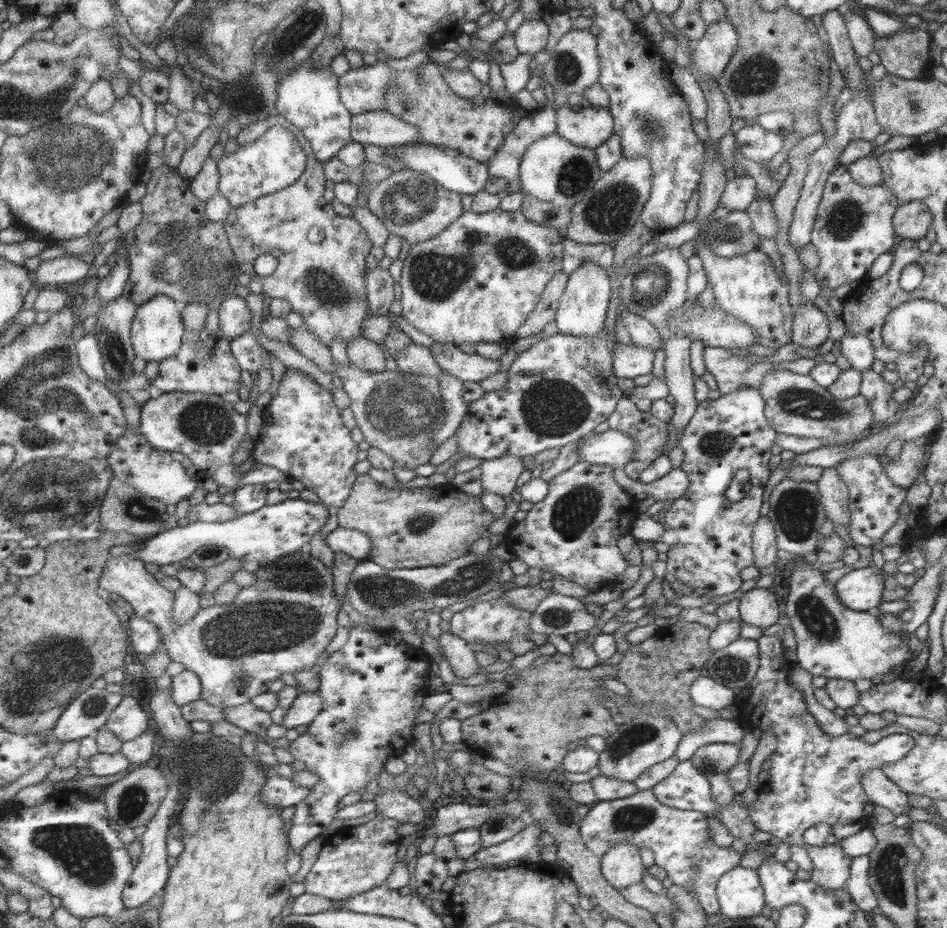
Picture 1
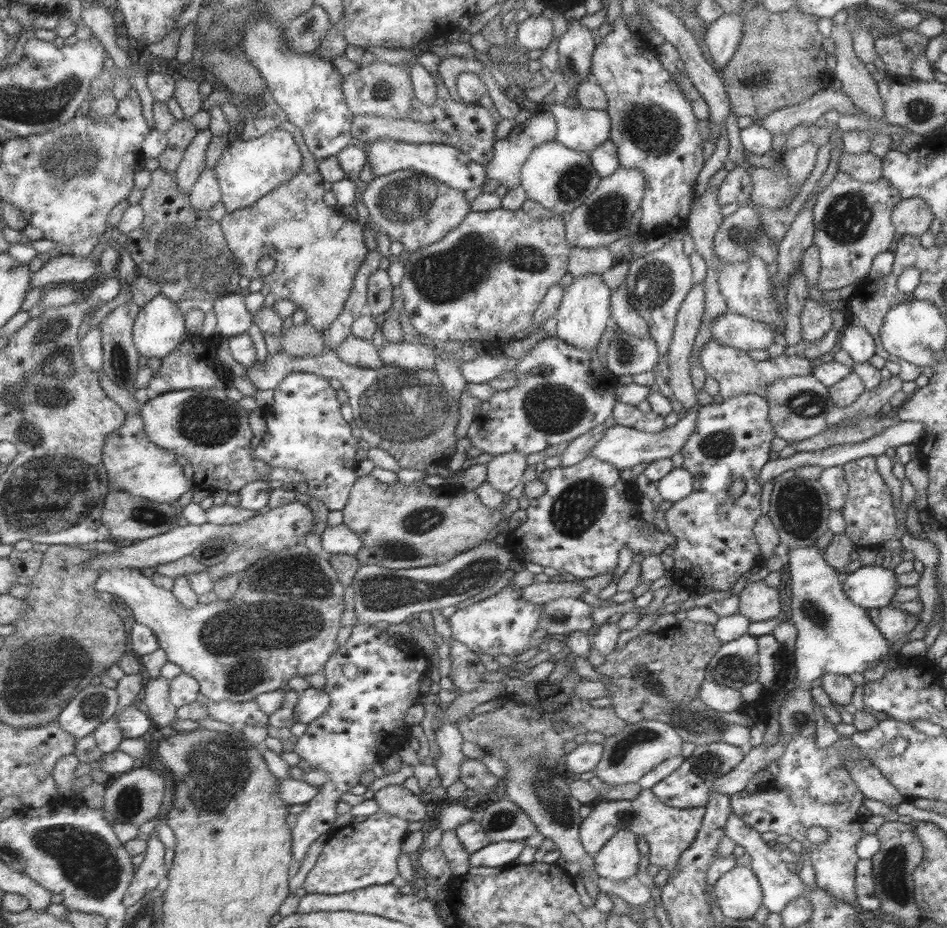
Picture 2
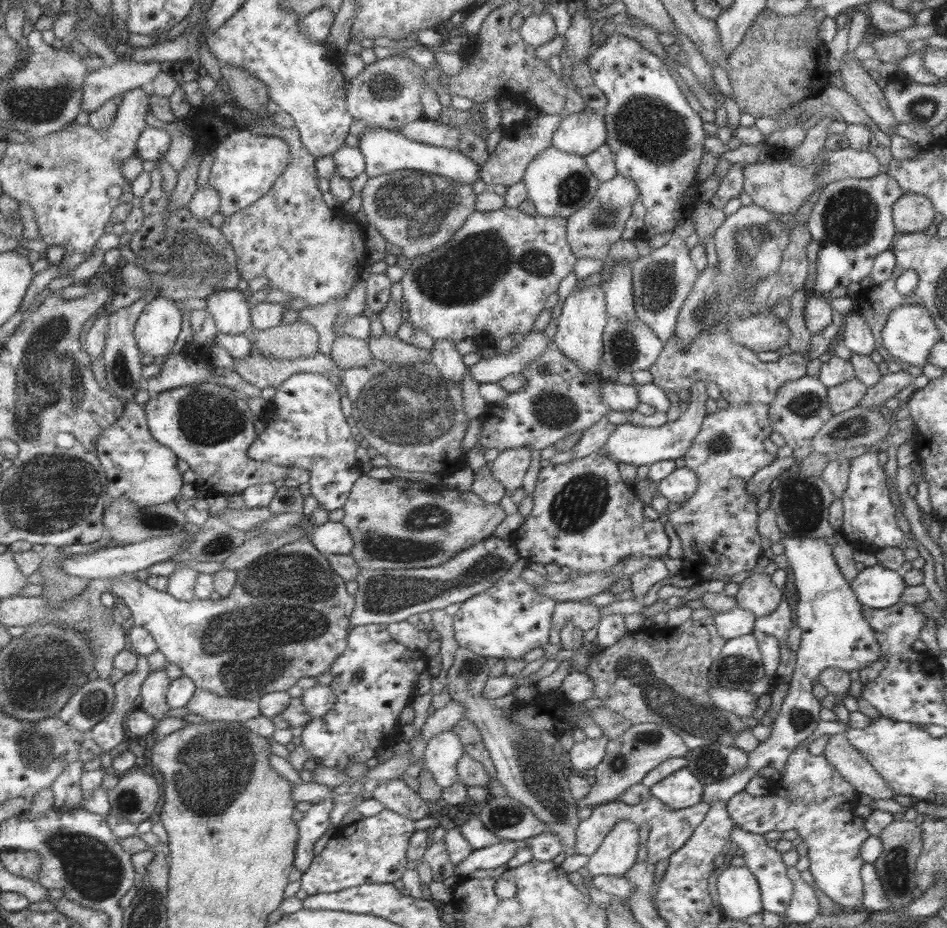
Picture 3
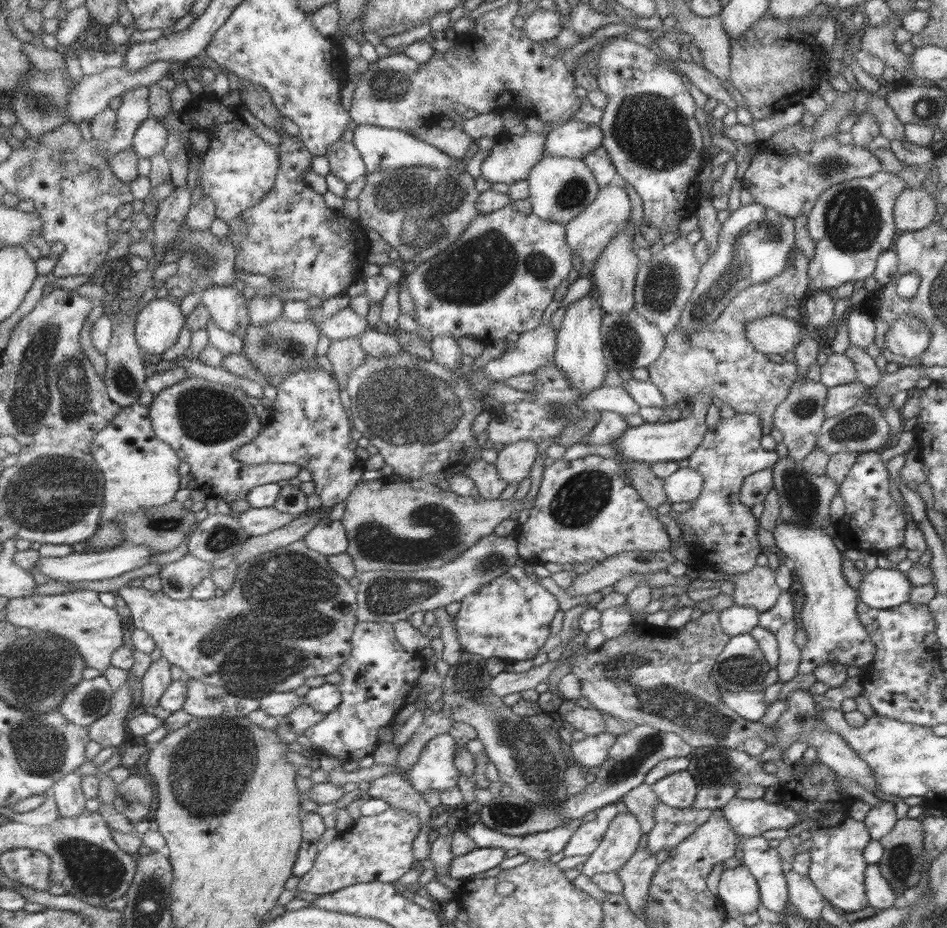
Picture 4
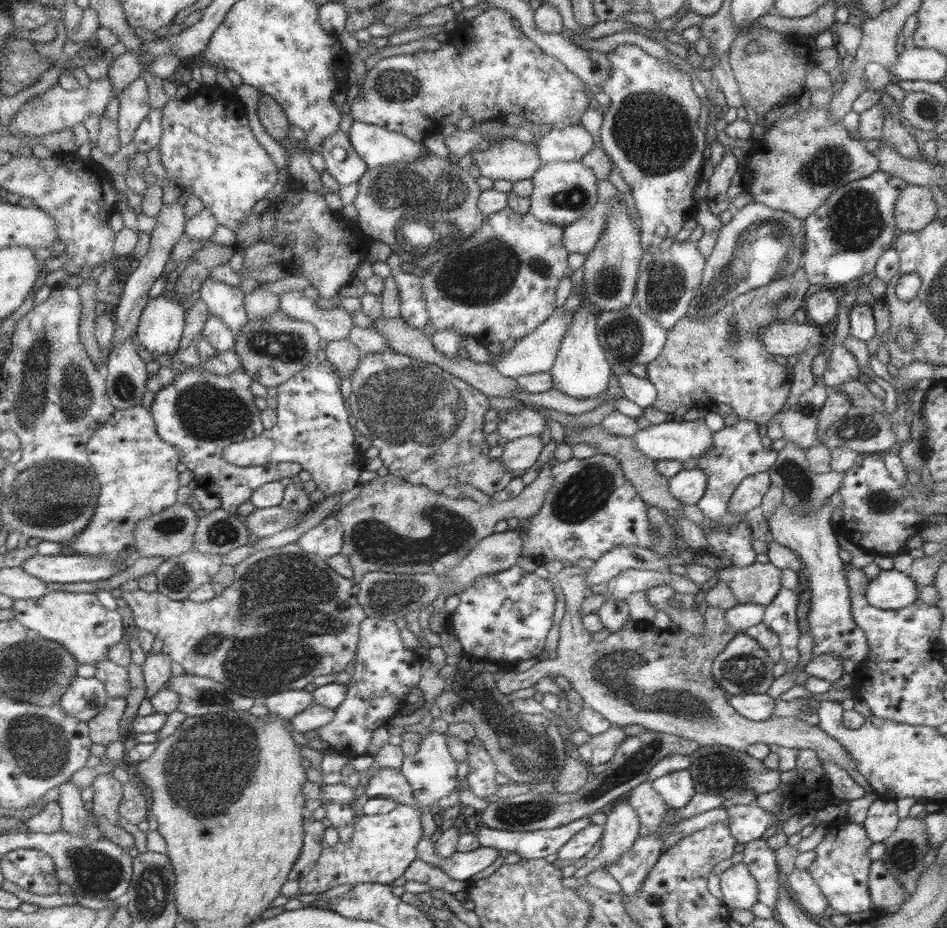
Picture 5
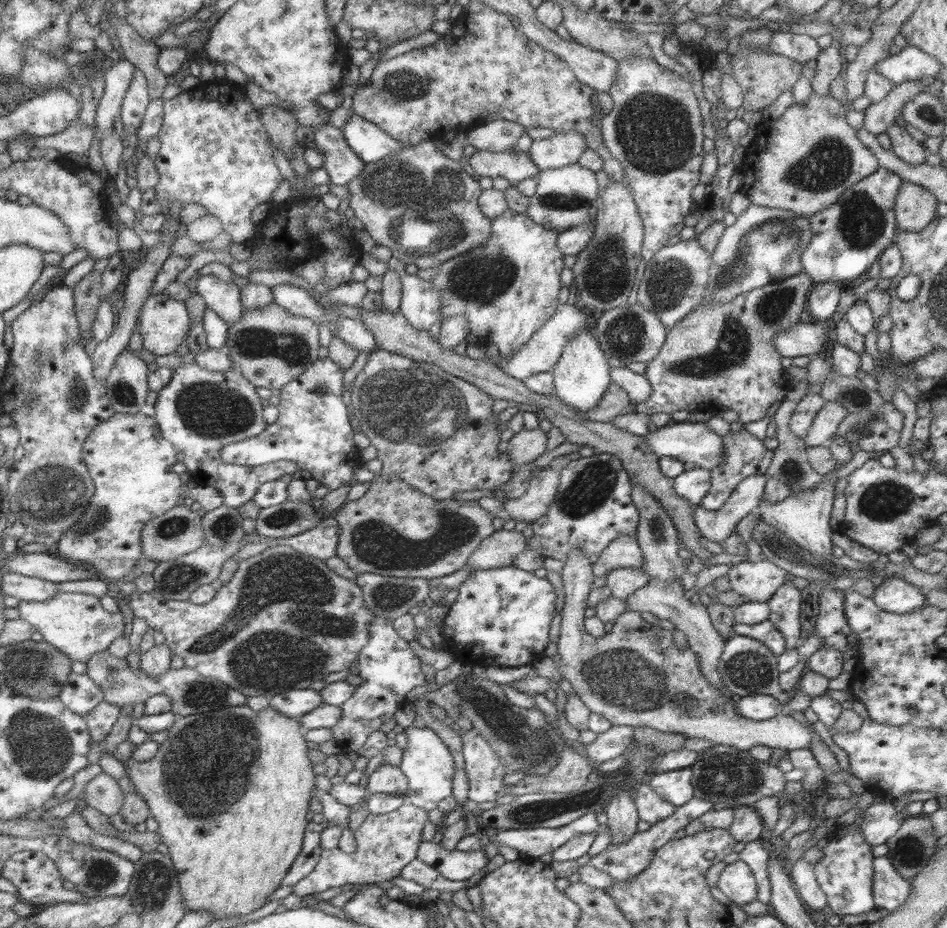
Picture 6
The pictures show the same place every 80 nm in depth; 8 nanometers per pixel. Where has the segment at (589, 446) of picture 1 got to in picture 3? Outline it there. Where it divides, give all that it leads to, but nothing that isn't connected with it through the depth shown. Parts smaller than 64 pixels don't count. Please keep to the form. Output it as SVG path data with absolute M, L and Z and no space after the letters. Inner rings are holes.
M692 382L690 386L691 400L689 400L689 408L685 412L679 414L679 418L674 422L666 422L658 427L633 426L631 424L621 424L615 427L611 436L607 438L603 446L604 454L612 461L625 462L635 467L642 464L653 464L659 460L675 460L685 454L685 451L691 446L695 440L695 435L699 432L703 417L707 415L705 412L705 402L707 402L706 382Z

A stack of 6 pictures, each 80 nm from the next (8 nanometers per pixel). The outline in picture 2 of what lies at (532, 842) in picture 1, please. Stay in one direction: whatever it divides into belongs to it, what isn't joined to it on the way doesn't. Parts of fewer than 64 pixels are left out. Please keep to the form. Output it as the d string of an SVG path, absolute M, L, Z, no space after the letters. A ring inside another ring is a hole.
M523 840L490 842L487 846L468 855L469 866L507 867L523 850Z

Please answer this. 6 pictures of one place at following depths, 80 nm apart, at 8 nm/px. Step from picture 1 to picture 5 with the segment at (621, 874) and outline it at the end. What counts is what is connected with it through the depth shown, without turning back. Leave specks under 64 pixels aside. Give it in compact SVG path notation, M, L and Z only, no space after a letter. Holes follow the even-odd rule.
M625 796L617 798L614 803L607 808L607 821L603 825L601 834L601 849L591 860L587 860L585 865L575 869L573 877L583 880L592 870L604 869L606 864L614 861L623 851L626 851L633 841L639 837L640 824L637 814L633 812L625 802Z

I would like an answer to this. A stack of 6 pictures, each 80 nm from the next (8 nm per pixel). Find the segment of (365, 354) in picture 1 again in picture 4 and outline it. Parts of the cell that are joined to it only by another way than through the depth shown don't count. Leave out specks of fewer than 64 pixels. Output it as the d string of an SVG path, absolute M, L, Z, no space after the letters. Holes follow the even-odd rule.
M355 337L331 340L325 355L331 363L332 374L337 379L340 390L346 388L349 373L366 356Z

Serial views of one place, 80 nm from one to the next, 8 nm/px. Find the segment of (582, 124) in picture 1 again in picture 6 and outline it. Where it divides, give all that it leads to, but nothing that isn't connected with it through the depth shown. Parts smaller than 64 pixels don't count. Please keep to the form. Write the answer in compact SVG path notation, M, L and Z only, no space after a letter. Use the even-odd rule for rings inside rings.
M556 132L553 137L533 137L527 156L541 170L561 168L575 163L586 148L585 141L576 132Z

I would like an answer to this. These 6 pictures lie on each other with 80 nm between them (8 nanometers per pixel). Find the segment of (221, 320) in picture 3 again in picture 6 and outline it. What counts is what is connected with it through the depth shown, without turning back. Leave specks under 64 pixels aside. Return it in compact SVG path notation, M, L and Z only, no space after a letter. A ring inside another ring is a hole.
M205 274L199 276L193 292L205 302L206 308L213 310L227 326L241 318L241 296L232 281L223 282L211 274Z

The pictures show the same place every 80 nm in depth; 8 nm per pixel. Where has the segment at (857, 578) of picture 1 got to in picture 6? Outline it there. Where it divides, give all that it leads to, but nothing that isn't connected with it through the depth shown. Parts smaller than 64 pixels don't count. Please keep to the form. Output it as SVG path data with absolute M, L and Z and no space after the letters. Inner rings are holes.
M885 576L882 583L875 587L872 599L881 610L901 614L926 604L926 593L896 576Z

